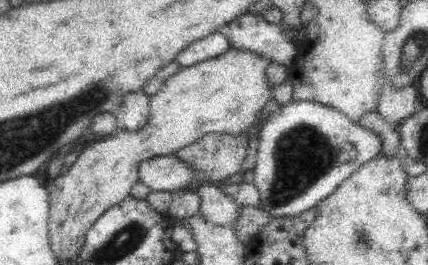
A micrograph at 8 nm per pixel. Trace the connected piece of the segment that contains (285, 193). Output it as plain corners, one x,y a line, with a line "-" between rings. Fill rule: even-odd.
304,100
276,109
274,115
261,125
258,139
253,183
260,192
261,209
274,218
294,217
300,212
314,210
324,198
333,195
353,171
379,156
383,148
382,140
376,132
354,124
336,109

